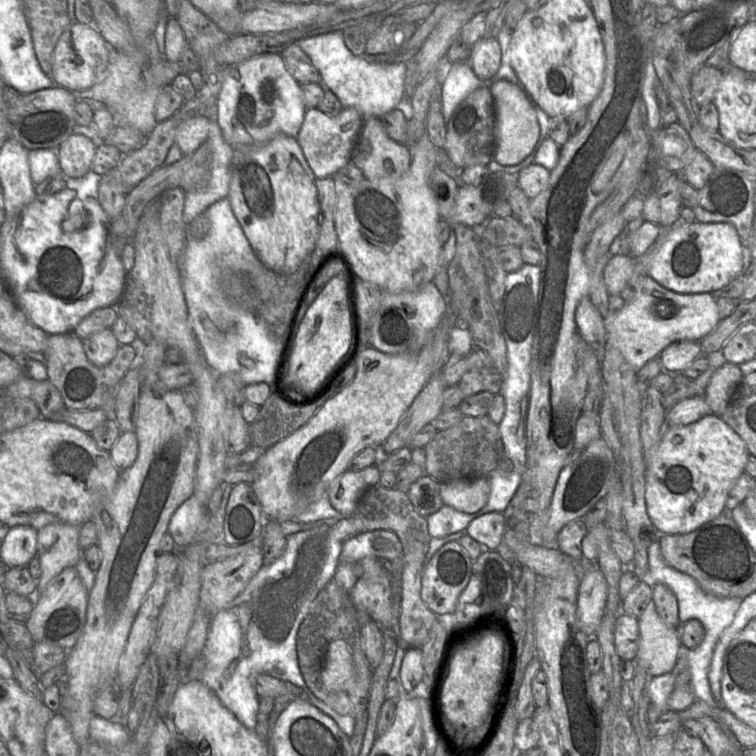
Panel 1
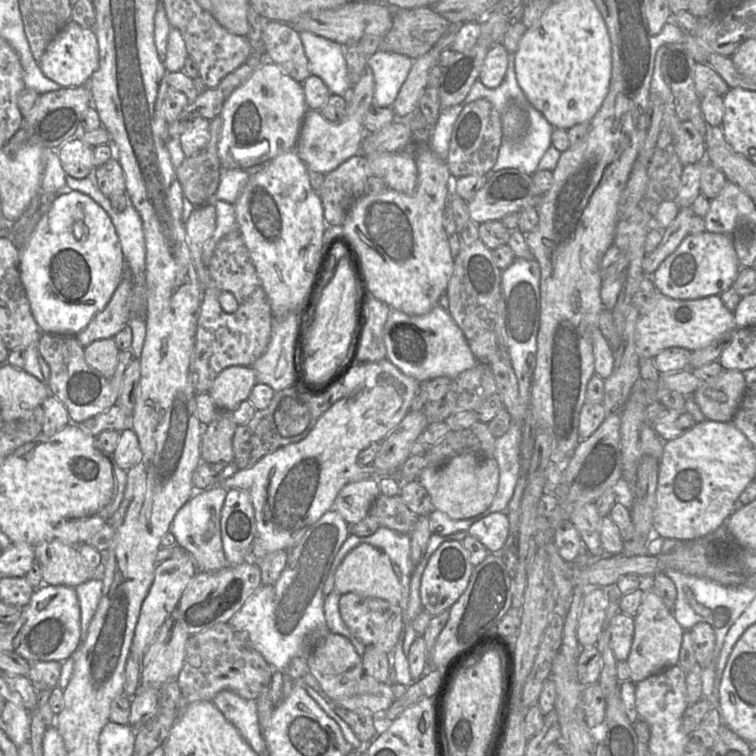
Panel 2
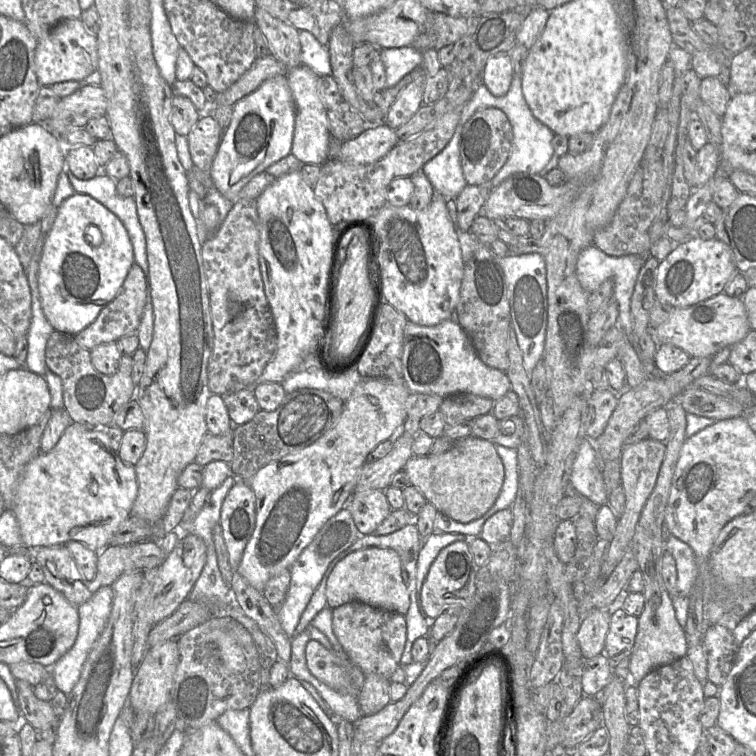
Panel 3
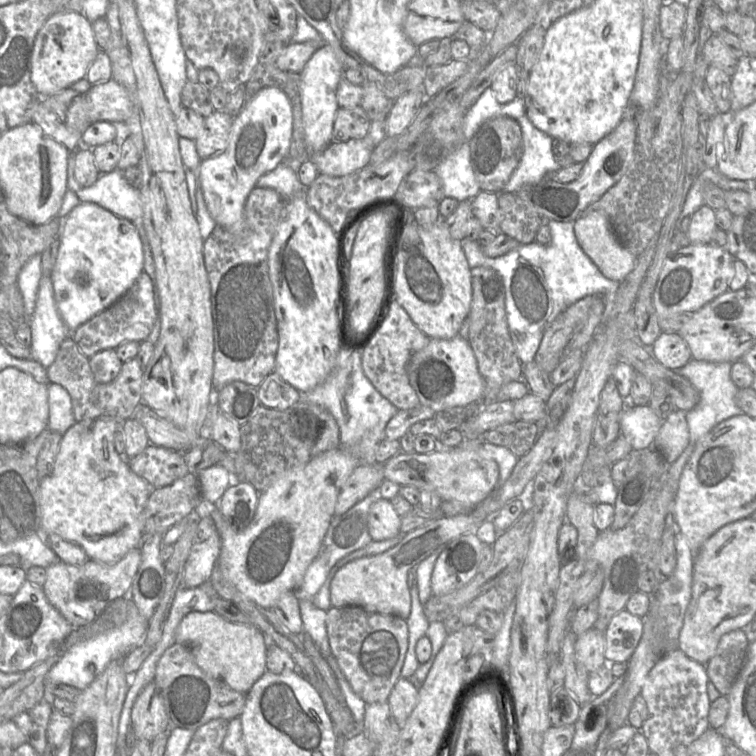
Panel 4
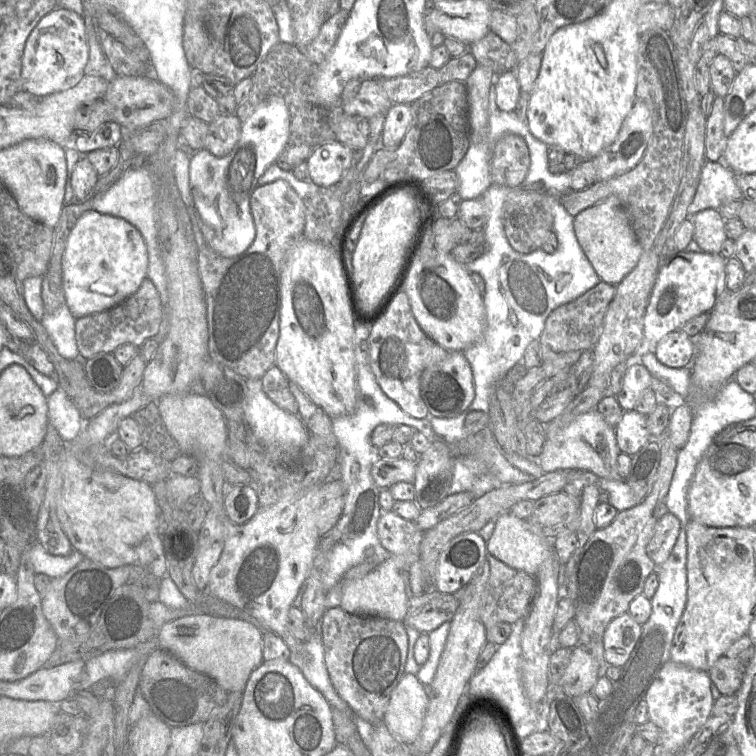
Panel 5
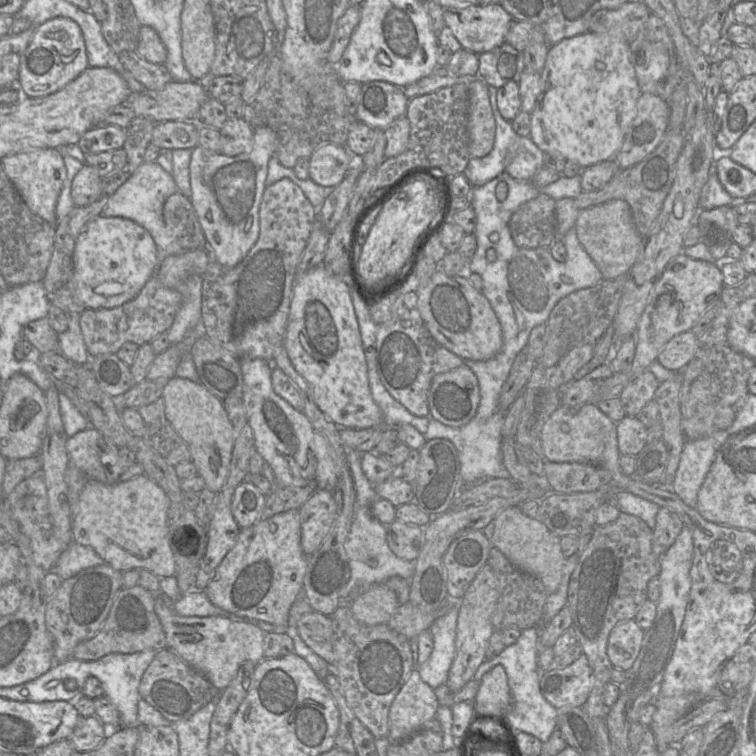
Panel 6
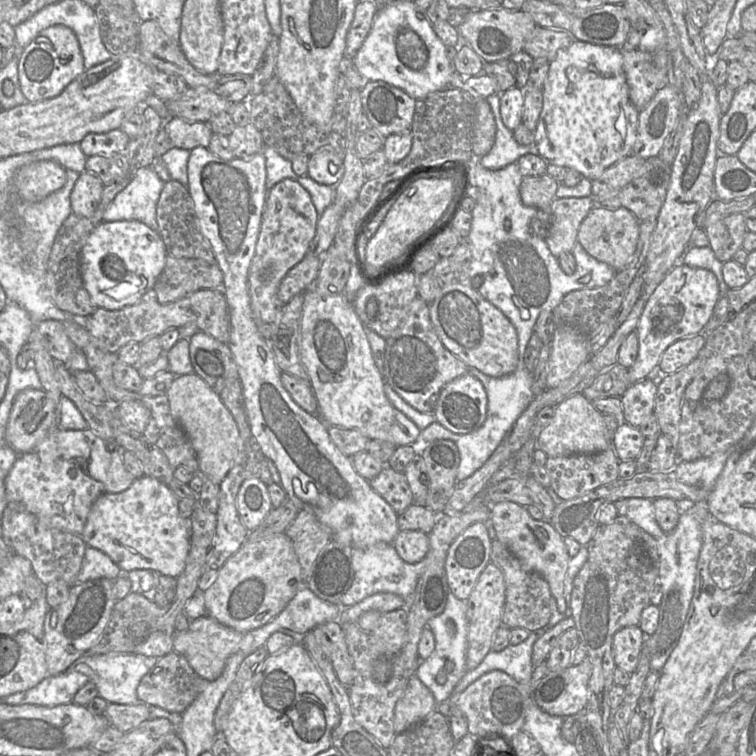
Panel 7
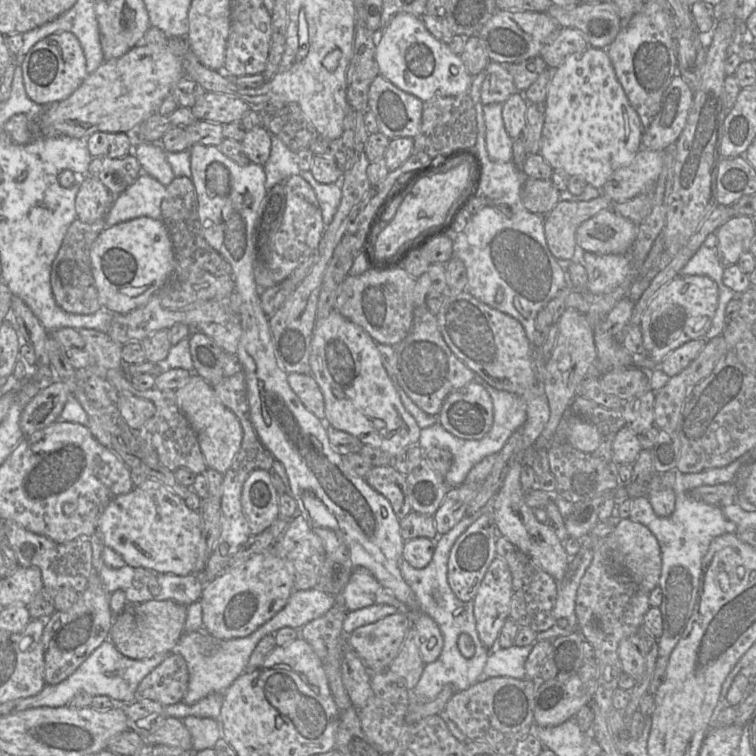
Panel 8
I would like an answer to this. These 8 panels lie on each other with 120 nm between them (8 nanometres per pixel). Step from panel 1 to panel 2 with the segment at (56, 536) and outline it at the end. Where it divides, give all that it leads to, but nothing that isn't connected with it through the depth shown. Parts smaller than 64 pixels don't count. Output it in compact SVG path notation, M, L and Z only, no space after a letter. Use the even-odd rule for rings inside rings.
M54 539L34 546L35 561L42 571L42 584L77 587L90 580L102 580L104 565L101 562L94 571L88 571L78 550L78 545Z

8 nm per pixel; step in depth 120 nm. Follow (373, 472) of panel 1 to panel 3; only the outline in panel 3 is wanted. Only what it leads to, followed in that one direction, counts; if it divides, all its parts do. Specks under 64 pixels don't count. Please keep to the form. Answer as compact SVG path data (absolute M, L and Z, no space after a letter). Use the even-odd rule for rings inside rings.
M382 490L354 491L345 506L351 513L360 535L374 534L391 508Z

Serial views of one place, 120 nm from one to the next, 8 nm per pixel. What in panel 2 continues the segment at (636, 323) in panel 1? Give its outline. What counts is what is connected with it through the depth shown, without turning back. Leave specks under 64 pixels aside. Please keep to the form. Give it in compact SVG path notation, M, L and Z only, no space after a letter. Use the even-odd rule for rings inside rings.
M658 293L655 307L647 314L642 314L636 325L636 351L640 358L654 358L670 347L681 347L691 352L710 345L722 334L735 331L734 312L725 307L719 295L712 295L694 300L677 300Z

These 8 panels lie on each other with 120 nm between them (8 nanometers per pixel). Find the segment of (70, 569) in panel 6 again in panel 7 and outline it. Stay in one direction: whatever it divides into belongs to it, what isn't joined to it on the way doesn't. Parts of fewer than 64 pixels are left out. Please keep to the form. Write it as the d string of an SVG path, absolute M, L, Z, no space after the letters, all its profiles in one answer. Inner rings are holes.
M87 546L82 567L75 584L100 578L107 578L114 581L121 574L121 569L108 555L96 548Z

